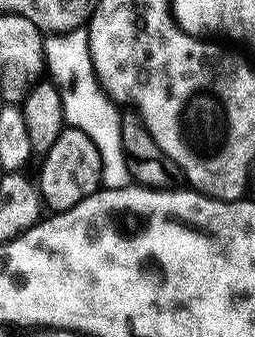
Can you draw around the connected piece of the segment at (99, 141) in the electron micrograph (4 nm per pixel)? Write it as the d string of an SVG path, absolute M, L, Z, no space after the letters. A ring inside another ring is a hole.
M85 28L69 30L66 34L50 34L44 39L45 69L57 85L63 100L66 127L87 132L91 144L99 152L99 182L104 189L122 190L131 184L127 156L123 152L123 136L119 132L121 110L118 103L106 94L93 67L89 31Z

